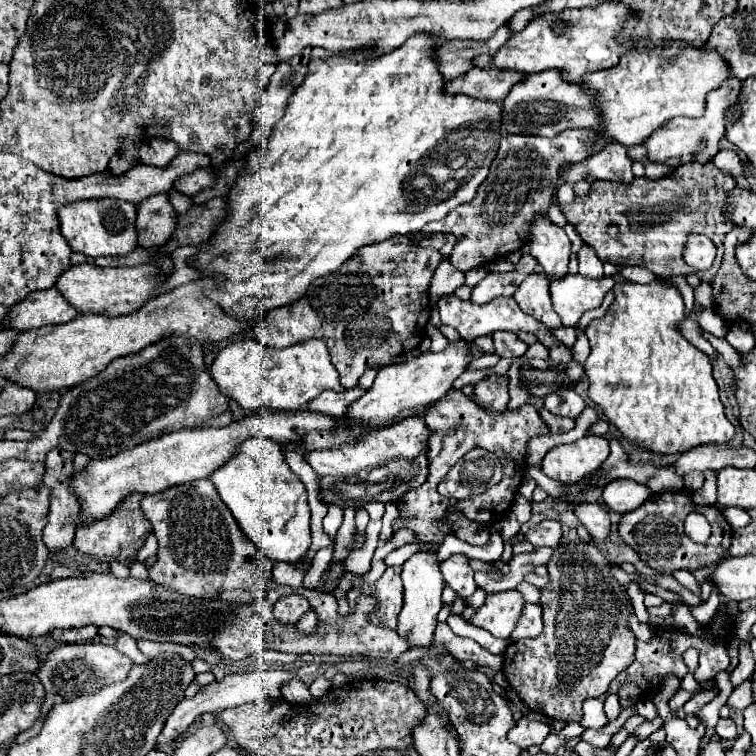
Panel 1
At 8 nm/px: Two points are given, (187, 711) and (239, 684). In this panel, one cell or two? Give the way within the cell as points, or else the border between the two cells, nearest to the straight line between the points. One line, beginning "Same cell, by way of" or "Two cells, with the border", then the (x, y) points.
Same cell, by way of (208, 706)

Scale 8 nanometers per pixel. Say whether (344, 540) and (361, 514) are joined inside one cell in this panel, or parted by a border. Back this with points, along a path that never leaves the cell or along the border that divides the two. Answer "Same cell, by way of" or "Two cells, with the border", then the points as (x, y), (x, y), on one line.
Two cells, with the border (356, 510), (356, 545)

